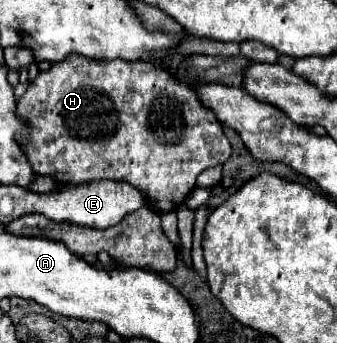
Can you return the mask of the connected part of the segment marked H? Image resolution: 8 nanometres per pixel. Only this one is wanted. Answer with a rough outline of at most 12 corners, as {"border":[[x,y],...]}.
{"border":[[69,54],[17,114],[37,174],[175,210],[231,144],[165,68]]}

